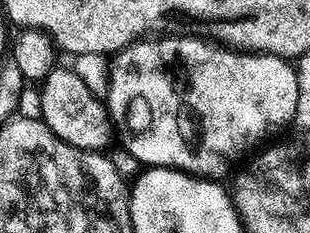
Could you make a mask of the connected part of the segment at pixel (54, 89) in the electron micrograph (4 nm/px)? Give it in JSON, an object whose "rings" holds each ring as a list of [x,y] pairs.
{"rings":[[[59,65],[52,73],[48,73],[46,79],[41,80],[42,87],[42,122],[56,133],[68,145],[76,145],[85,151],[107,150],[110,142],[115,142],[116,128],[113,119],[110,118],[109,110],[99,96],[92,94],[88,85],[80,81],[80,77],[69,66]]]}

